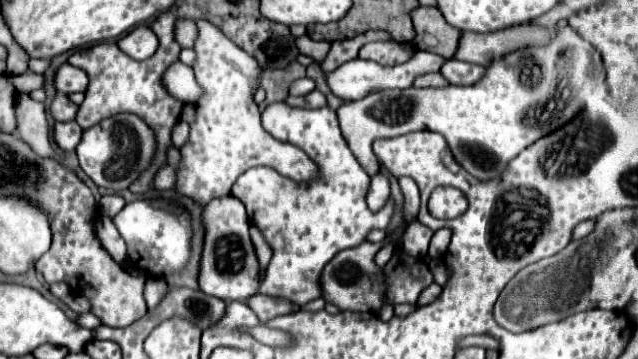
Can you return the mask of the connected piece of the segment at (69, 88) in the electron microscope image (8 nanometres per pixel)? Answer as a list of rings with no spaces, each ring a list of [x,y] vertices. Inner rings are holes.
[[[61,64],[55,72],[55,80],[53,86],[57,92],[65,92],[65,94],[73,94],[73,92],[85,92],[89,84],[89,78],[83,70],[71,66],[71,64]]]

